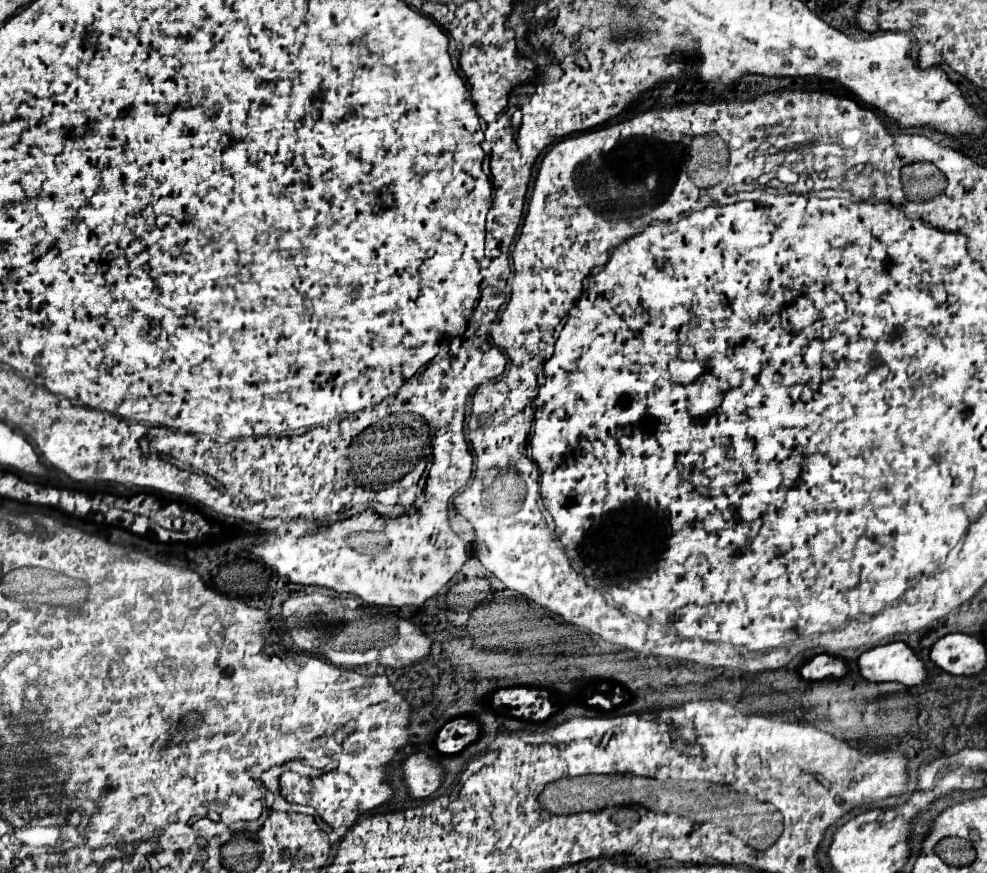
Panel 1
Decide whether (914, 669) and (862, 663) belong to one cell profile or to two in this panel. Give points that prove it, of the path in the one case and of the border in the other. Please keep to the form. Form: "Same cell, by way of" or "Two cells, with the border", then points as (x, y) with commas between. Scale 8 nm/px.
Same cell, by way of (889, 659)

